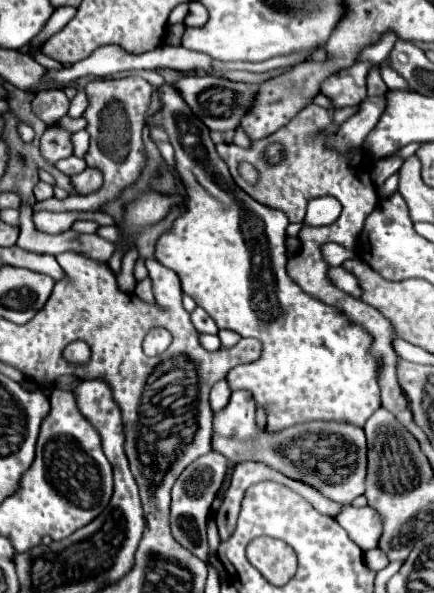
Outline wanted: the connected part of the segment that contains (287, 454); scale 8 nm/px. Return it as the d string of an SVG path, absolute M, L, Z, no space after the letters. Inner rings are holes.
M234 391L228 407L214 415L214 451L220 451L230 463L258 461L282 475L314 487L324 497L348 505L364 493L366 479L366 437L364 429L352 423L312 421L268 433L256 423L256 399L250 391Z

